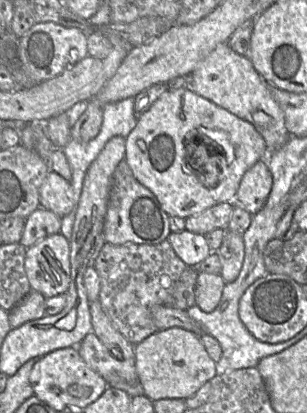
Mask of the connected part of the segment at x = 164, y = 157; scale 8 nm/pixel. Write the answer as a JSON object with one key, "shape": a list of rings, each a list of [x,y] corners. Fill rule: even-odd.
{"shape":[[[182,87],[177,90],[167,90],[138,119],[135,128],[126,138],[125,160],[138,182],[156,196],[161,207],[169,216],[186,219],[214,205],[234,202],[245,172],[259,160],[267,159],[268,155],[264,138],[251,123],[198,95],[190,88]],[[187,136],[191,141],[194,136],[202,137],[205,143],[217,147],[219,153],[225,153],[228,166],[219,172],[219,183],[215,187],[207,188],[201,184],[195,176],[194,170],[187,164],[185,160],[186,147],[184,146],[184,139]],[[224,140],[233,145],[234,154],[229,155]]]}

